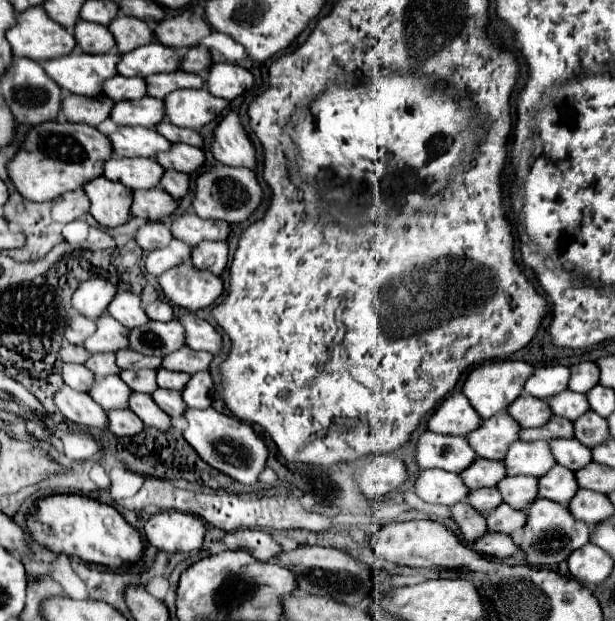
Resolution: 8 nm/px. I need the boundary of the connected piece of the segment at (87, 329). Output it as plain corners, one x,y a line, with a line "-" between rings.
72,315
70,323
66,327
64,337
72,343
72,345
82,345
92,333
96,331
96,323
92,319
86,319
84,315

